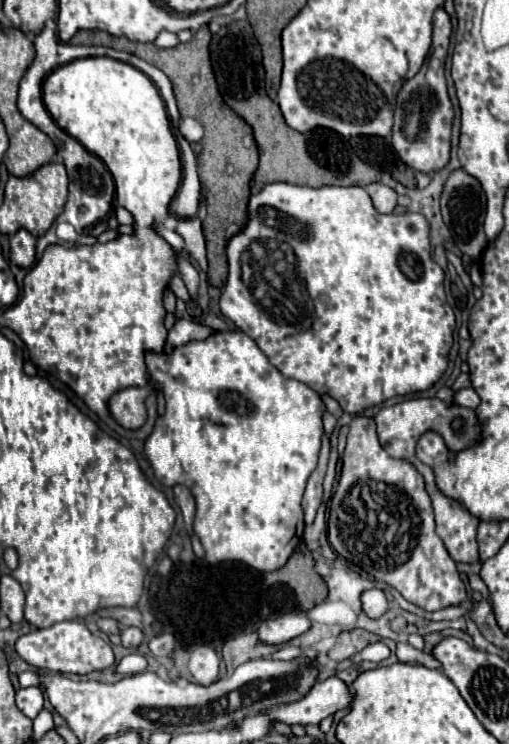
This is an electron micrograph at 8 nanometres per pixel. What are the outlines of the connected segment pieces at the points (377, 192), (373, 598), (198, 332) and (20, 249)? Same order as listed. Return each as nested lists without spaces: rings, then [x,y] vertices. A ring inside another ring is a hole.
[[[369,183],[365,187],[369,197],[373,199],[373,205],[379,213],[391,213],[397,207],[397,193],[389,185],[383,183]]]
[[[369,589],[361,595],[363,611],[371,619],[379,619],[383,613],[389,611],[389,601],[381,589]]]
[[[177,319],[173,329],[169,331],[165,353],[171,355],[177,347],[181,347],[181,345],[185,345],[189,341],[207,339],[211,333],[213,333],[211,327],[205,327],[205,325],[199,325],[199,323],[193,323],[193,321],[185,321],[185,319]]]
[[[19,229],[11,237],[9,243],[11,243],[11,261],[17,267],[31,269],[31,265],[35,263],[35,245],[37,245],[37,239],[27,229]]]

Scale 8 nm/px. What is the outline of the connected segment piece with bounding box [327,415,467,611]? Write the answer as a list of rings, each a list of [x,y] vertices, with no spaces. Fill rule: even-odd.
[[[357,415],[349,427],[341,477],[329,503],[327,537],[331,547],[367,577],[389,583],[425,611],[465,603],[467,591],[455,561],[435,533],[435,515],[423,475],[407,459],[393,459],[385,453],[371,417]],[[381,483],[387,485],[387,491],[403,493],[373,493],[381,491]]]

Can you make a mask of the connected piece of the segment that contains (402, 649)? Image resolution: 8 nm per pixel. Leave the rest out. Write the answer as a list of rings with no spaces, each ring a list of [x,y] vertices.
[[[397,643],[397,657],[399,657],[399,661],[403,661],[403,663],[421,663],[421,665],[425,665],[425,667],[441,669],[439,661],[431,659],[429,653],[419,651],[419,649],[411,647],[409,643]]]

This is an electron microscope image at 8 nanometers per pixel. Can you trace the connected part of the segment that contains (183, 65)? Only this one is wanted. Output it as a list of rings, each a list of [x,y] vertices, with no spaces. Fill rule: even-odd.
[[[201,27],[189,43],[179,43],[179,47],[173,49],[161,49],[153,43],[139,43],[129,39],[119,39],[113,35],[107,35],[105,31],[89,31],[89,45],[103,45],[127,51],[131,55],[139,55],[141,59],[147,59],[147,63],[155,63],[173,83],[175,87],[175,99],[179,103],[181,117],[193,117],[197,119],[205,135],[199,141],[201,153],[197,157],[199,161],[199,179],[203,185],[205,195],[205,207],[207,217],[203,219],[203,233],[207,239],[207,257],[209,257],[209,283],[215,287],[223,287],[227,279],[227,227],[237,225],[239,229],[245,229],[249,215],[247,215],[247,203],[249,203],[249,183],[257,169],[259,153],[253,139],[251,127],[235,113],[229,105],[225,105],[215,75],[211,71],[211,59],[209,59],[209,41],[211,31],[209,27]]]

